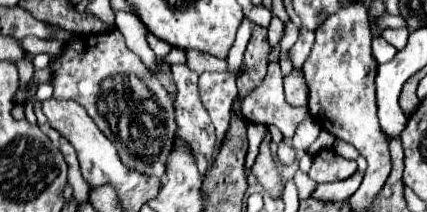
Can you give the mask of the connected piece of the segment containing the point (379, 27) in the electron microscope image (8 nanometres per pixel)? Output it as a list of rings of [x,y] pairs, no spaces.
[[[385,16],[385,18],[381,18],[381,20],[373,26],[373,36],[381,36],[381,32],[383,32],[385,28],[401,27],[408,27],[405,18],[401,18],[401,16]]]

